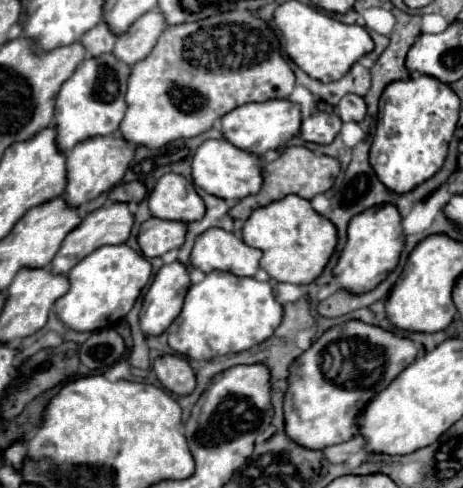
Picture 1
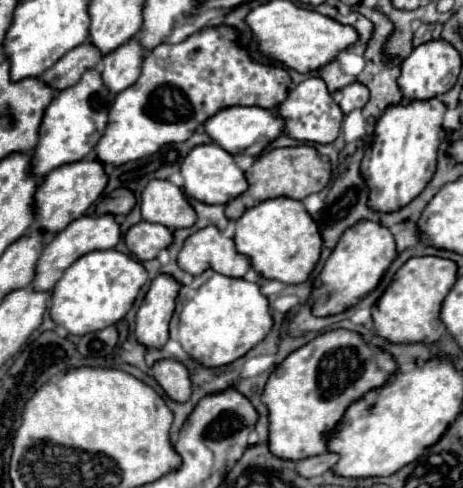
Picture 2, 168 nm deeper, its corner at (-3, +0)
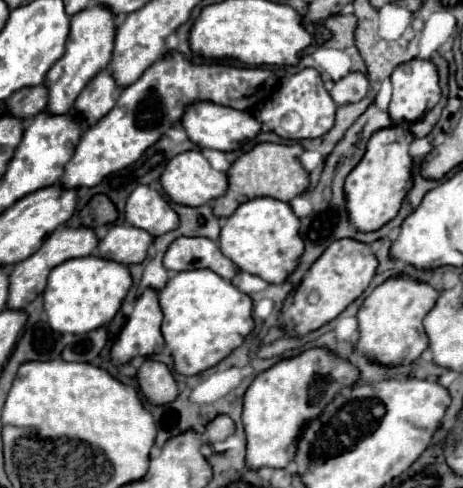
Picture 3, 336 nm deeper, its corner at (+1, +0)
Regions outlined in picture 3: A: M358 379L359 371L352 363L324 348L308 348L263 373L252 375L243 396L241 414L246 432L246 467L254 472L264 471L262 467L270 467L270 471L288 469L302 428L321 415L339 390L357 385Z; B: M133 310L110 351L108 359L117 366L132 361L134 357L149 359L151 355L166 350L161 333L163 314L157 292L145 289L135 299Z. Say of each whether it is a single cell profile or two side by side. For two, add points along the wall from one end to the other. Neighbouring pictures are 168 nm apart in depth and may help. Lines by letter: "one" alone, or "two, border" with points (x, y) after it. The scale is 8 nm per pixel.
A: one
B: one

